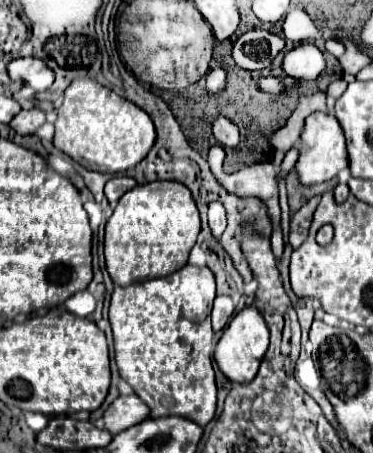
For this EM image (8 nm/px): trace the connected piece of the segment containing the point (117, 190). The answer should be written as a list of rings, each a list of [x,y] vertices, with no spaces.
[[[120,175],[120,177],[114,177],[114,179],[110,179],[110,181],[106,183],[106,187],[104,187],[104,195],[106,195],[106,199],[110,201],[110,205],[116,207],[118,199],[120,199],[128,189],[132,189],[134,185],[136,185],[136,179],[134,179],[134,177]]]

